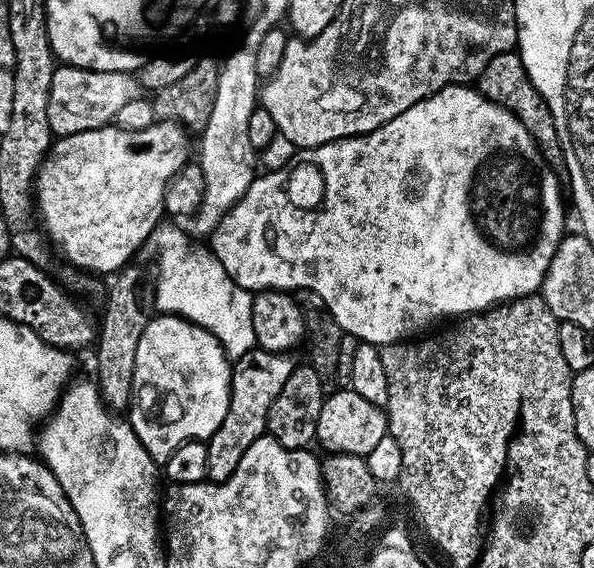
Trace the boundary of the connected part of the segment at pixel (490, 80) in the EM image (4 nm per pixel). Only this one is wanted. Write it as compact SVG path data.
M518 52L502 53L489 59L486 67L479 72L477 88L483 96L510 111L523 124L525 131L529 131L529 135L539 145L543 157L552 167L563 165L563 148L561 139L557 135L557 127L553 123L553 115L549 111L545 99L537 91L537 87L533 87Z

